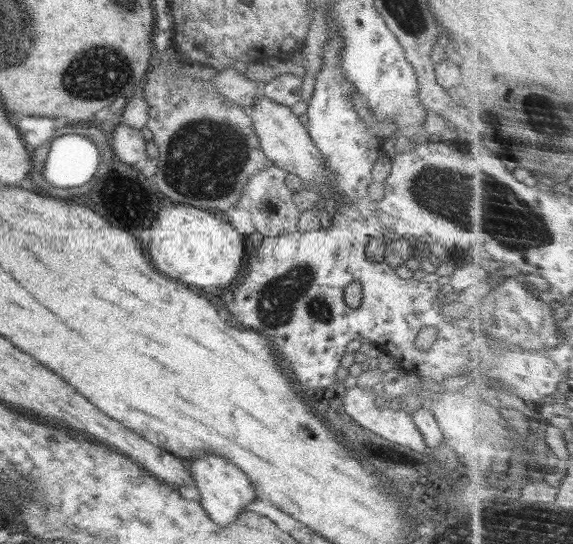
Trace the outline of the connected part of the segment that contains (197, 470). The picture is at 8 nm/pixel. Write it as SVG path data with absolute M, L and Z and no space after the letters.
M204 456L202 460L192 460L186 463L200 493L199 504L208 516L222 528L236 526L240 520L240 514L257 499L254 485L246 473L242 472L238 466L234 466L232 462L224 458L216 458L216 456Z

